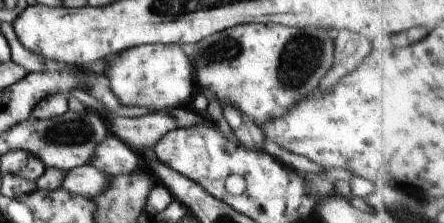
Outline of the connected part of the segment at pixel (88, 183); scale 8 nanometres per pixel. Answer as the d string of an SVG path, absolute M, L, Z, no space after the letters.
M87 164L65 170L61 187L69 193L94 199L109 189L109 185L111 185L109 177L109 174L103 173L94 165Z

